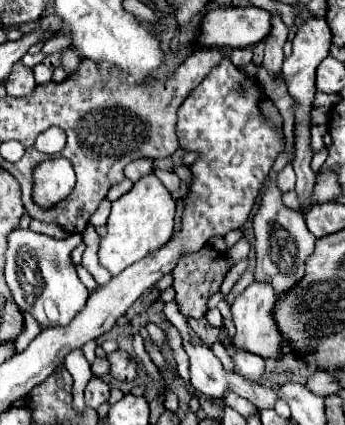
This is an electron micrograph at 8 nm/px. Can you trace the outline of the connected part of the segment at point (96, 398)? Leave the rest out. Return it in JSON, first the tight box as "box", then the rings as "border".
{"box":[85,377,109,409],"border":[[[93,377],[93,379],[87,383],[87,387],[85,387],[85,403],[87,403],[87,407],[97,409],[97,407],[103,405],[107,399],[109,399],[109,385],[103,383],[101,379]]]}

